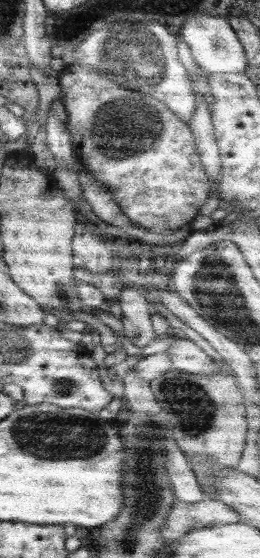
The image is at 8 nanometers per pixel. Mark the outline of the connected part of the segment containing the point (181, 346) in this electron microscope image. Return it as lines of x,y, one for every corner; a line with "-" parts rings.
176,338
165,350
170,357
172,369
192,375
211,377
218,369
217,364
194,341

